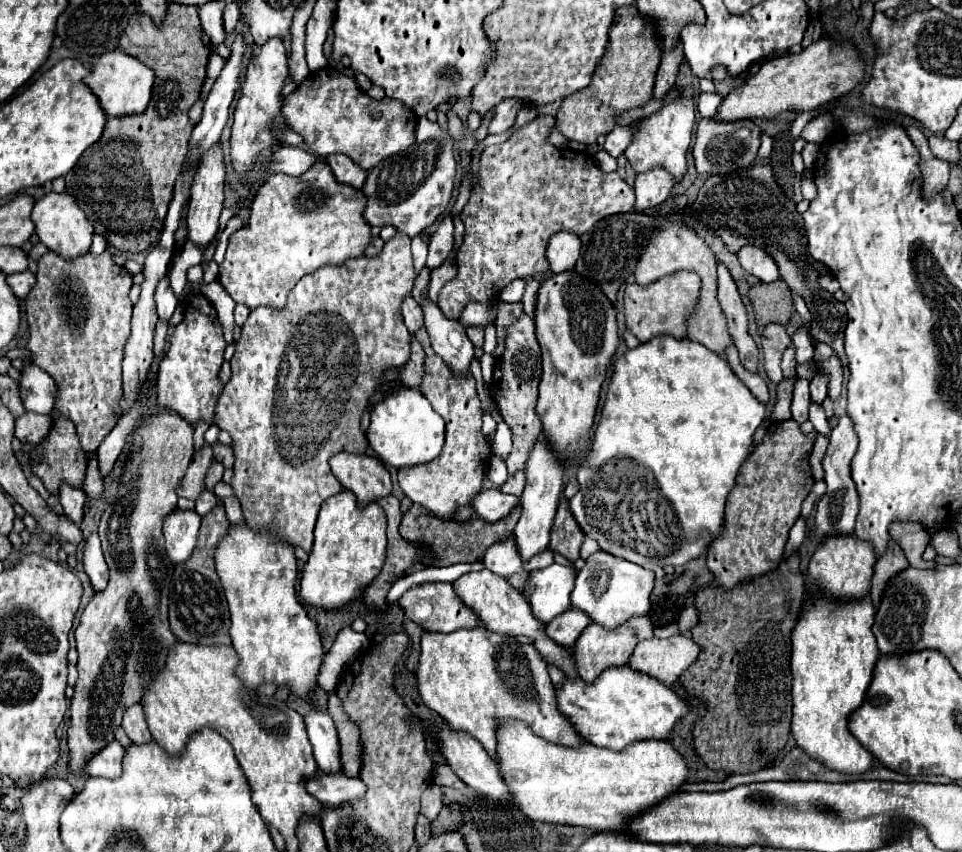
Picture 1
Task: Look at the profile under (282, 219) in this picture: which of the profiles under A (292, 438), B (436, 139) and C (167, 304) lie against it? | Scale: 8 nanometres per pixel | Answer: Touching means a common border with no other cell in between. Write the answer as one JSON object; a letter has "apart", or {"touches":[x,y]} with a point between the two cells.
{"A":{"touches":[301,278]},"B":{"touches":[365,207]},"C":"apart"}

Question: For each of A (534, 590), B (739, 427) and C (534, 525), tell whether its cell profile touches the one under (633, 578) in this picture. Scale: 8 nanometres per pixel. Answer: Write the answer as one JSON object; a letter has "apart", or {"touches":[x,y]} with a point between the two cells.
{"A":{"touches":[573,589]},"B":{"touches":[621,558]},"C":"apart"}

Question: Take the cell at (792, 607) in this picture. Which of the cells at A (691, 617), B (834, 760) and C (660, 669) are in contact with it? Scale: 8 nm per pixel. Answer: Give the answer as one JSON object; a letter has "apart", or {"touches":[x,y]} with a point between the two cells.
{"A":{"touches":[698,618]},"B":{"touches":[790,669]},"C":{"touches":[695,659]}}

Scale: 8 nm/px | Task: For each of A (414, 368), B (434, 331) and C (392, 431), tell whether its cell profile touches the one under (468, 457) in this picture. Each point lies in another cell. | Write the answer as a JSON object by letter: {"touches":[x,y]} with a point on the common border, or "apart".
{"A":{"touches":[424,373]},"B":{"touches":[449,368]},"C":{"touches":[444,433]}}

